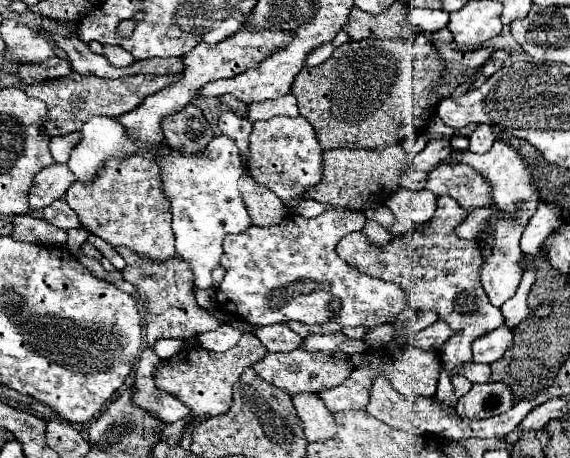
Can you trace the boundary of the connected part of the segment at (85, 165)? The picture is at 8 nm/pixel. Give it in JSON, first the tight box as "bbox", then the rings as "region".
{"bbox":[68,117,138,181],"region":[[[92,117],[82,127],[82,141],[72,149],[68,167],[80,181],[90,181],[106,159],[126,159],[138,145],[126,137],[126,129],[112,117]]]}

